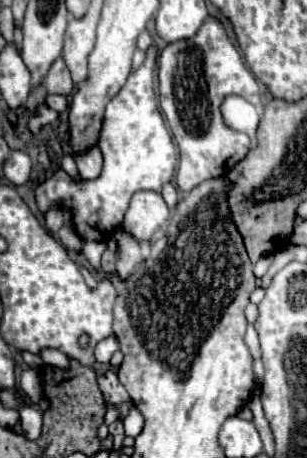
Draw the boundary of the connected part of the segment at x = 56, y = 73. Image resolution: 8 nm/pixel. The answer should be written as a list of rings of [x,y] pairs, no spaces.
[[[58,58],[58,60],[52,64],[52,68],[50,68],[50,72],[48,72],[46,80],[44,80],[44,88],[46,88],[48,94],[68,96],[68,94],[72,92],[74,84],[72,84],[72,80],[70,80],[70,72],[66,72],[66,64],[64,64],[62,58]]]

